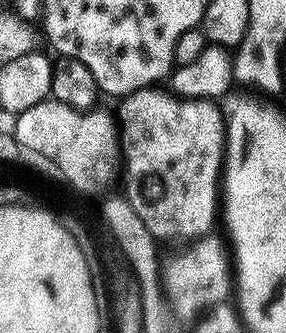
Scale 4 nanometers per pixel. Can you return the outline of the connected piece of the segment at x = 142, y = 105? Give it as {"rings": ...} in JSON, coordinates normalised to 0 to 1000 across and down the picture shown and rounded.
{"rings":[[[528,261],[451,279],[409,306],[406,372],[413,381],[413,420],[420,426],[420,520],[441,529],[441,571],[434,589],[462,610],[476,646],[514,685],[524,709],[566,724],[664,724],[675,712],[706,712],[748,676],[748,649],[769,640],[769,547],[783,532],[783,450],[790,444],[790,381],[783,339],[759,327],[745,300],[671,303],[643,291],[615,291],[587,273],[563,279],[563,264]]]}

